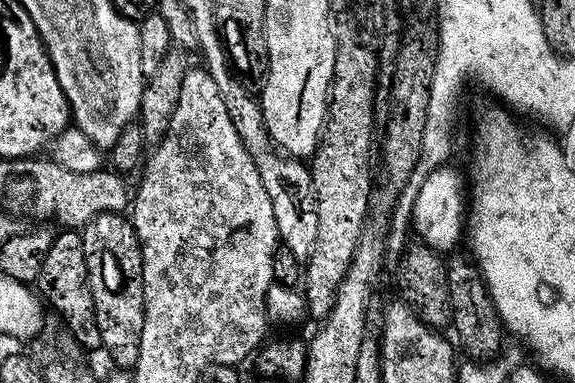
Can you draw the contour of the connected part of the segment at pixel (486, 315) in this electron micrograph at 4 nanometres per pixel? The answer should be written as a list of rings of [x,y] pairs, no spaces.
[[[452,254],[447,257],[448,266],[448,289],[450,290],[450,302],[452,303],[451,331],[456,331],[460,339],[460,348],[465,352],[465,357],[476,362],[484,362],[500,355],[502,343],[500,344],[500,332],[502,325],[500,317],[496,314],[496,308],[492,299],[488,296],[488,285],[484,277],[480,275],[479,268],[467,255],[456,256]]]

